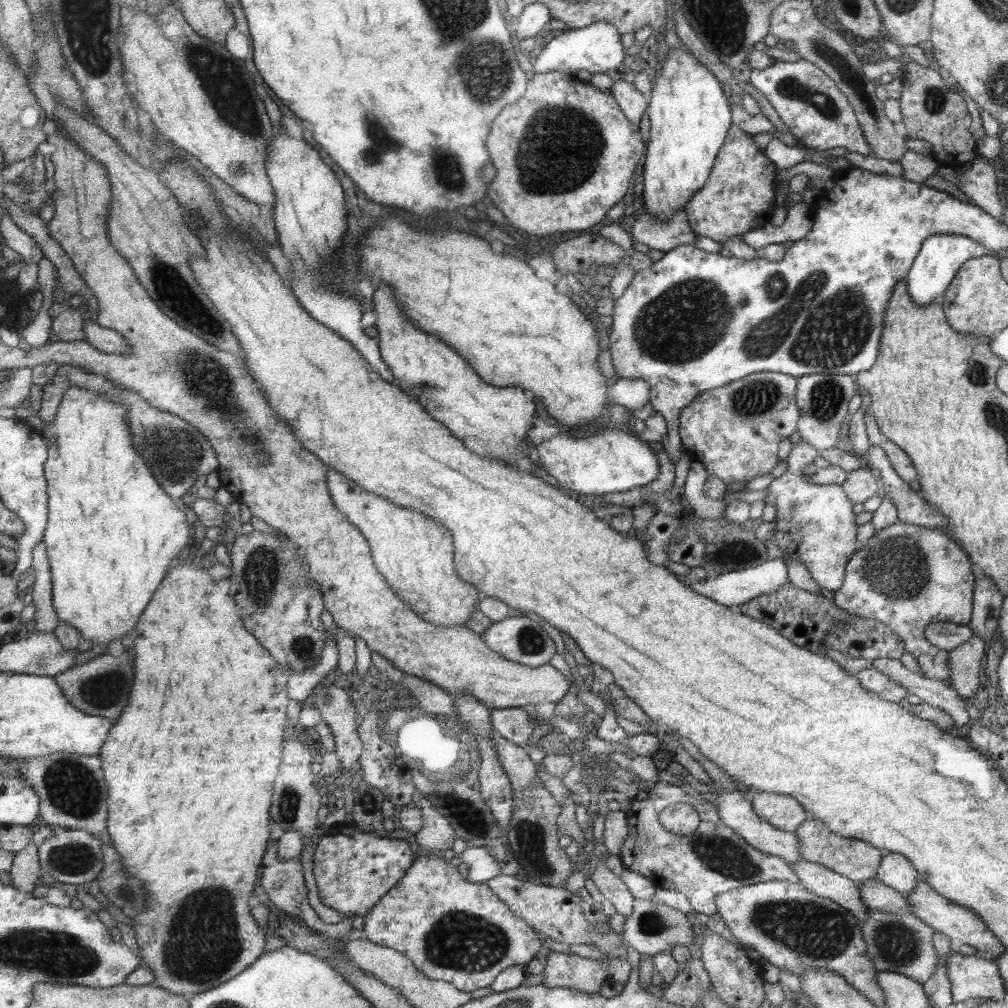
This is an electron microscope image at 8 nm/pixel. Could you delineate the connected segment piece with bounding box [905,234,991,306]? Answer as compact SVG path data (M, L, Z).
M935 234L924 239L920 253L917 254L912 267L908 270L908 277L905 278L908 294L917 306L925 306L936 300L940 300L945 289L951 284L953 277L960 271L960 267L971 258L989 256L991 252L981 243L974 242L961 235Z

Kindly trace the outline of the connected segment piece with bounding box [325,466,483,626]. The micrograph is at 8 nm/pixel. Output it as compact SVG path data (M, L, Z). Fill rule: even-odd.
M328 466L326 468L325 478L336 509L368 539L372 562L391 589L417 615L432 622L433 626L465 625L483 594L457 574L452 558L455 548L451 534L443 526L425 520L421 514L403 510L387 498L365 490L359 483L345 478Z

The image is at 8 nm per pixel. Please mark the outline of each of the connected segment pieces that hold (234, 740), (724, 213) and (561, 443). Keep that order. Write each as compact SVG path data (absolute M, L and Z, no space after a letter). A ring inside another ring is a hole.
M199 556L185 562L177 562L170 567L169 572L165 574L165 580L160 582L161 586L157 586L157 594L153 594L153 602L145 606L145 614L140 614L136 622L137 630L134 628L131 634L133 654L137 654L137 662L133 662L133 670L137 670L137 678L133 678L135 696L131 696L131 702L125 708L119 726L111 730L109 740L99 755L110 788L108 829L114 840L113 844L125 860L128 873L141 880L146 892L144 910L132 918L132 929L139 942L140 966L153 971L152 984L178 995L184 992L199 994L204 990L223 985L264 954L263 936L266 927L264 923L257 923L251 916L251 908L247 908L247 898L249 892L253 890L263 850L267 849L267 838L269 838L267 810L269 802L272 802L277 768L280 768L279 762L283 762L281 754L284 752L281 750L284 750L283 728L285 728L285 706L287 706L285 680L288 679L287 676L283 676L285 670L259 646L255 637L245 632L245 628L241 626L241 620L237 616L239 608L227 594L230 580L221 579L215 582L197 560L203 559Z
M733 125L724 144L717 151L713 168L705 184L687 206L683 207L687 223L694 235L723 242L731 237L741 237L751 230L763 227L770 221L775 198L775 165L753 144L751 135Z
M598 429L591 438L577 440L557 432L549 440L536 446L539 463L543 470L555 480L560 488L574 494L625 493L657 478L659 467L644 437L633 438L619 430Z

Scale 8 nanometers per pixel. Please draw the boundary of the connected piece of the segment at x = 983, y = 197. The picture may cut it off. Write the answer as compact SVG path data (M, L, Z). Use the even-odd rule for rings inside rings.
M980 153L971 161L970 168L960 176L955 176L955 168L938 165L935 174L951 181L967 196L974 206L1003 224L1003 202L997 194L997 182L991 161Z

